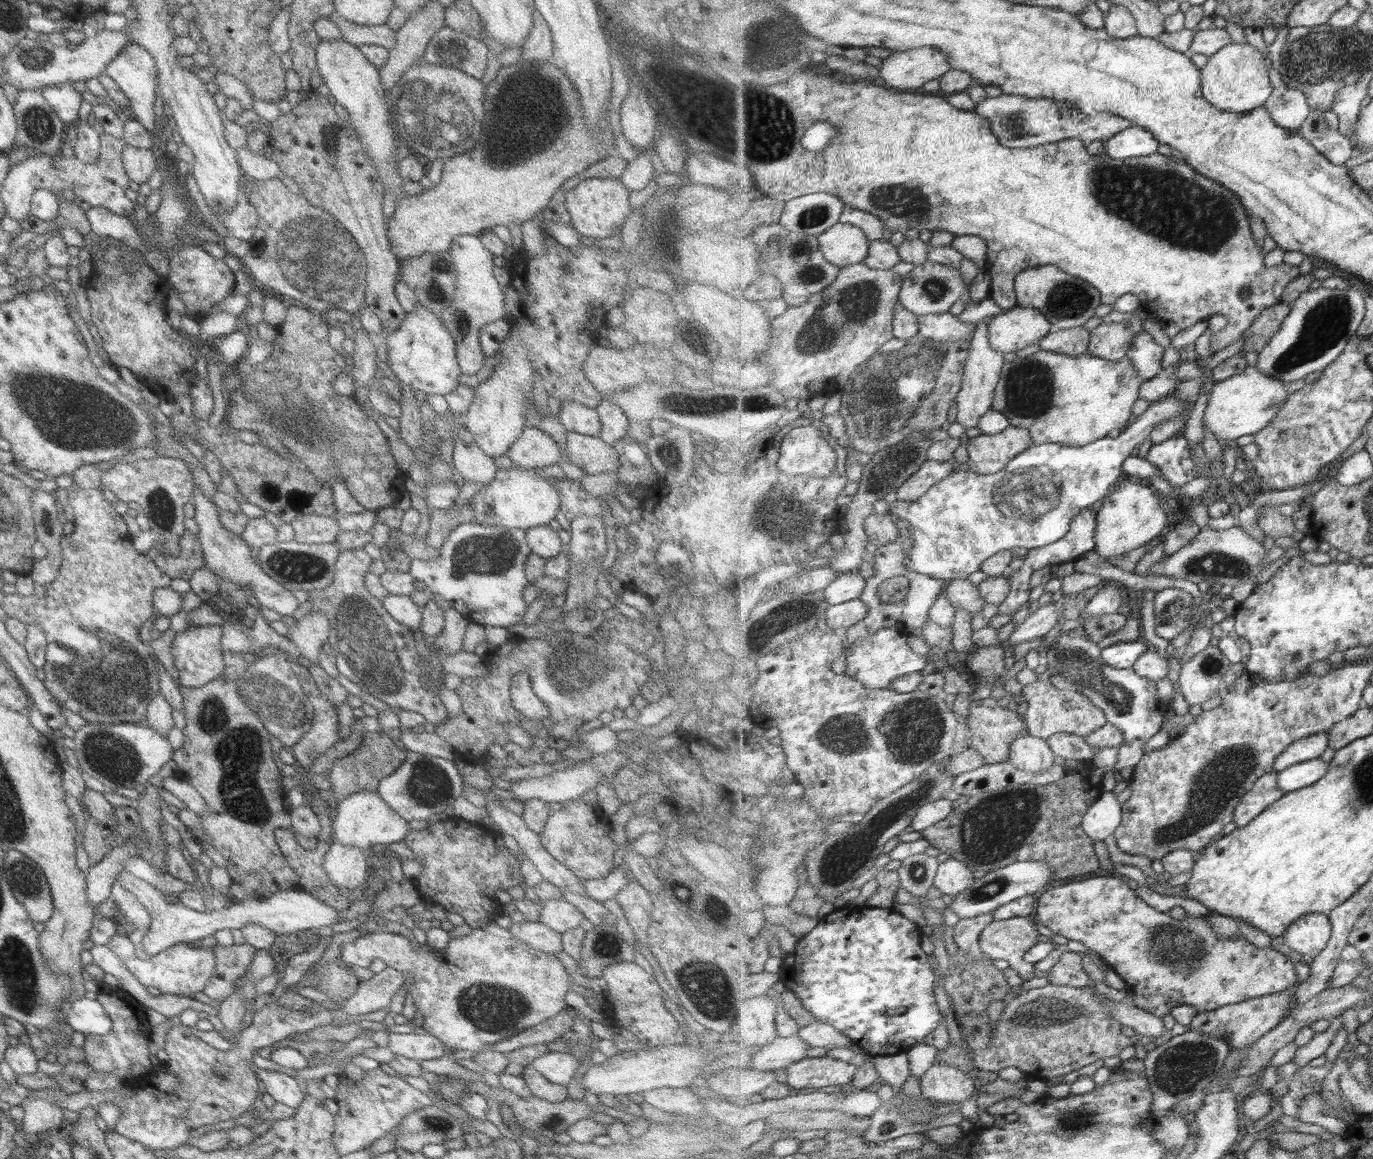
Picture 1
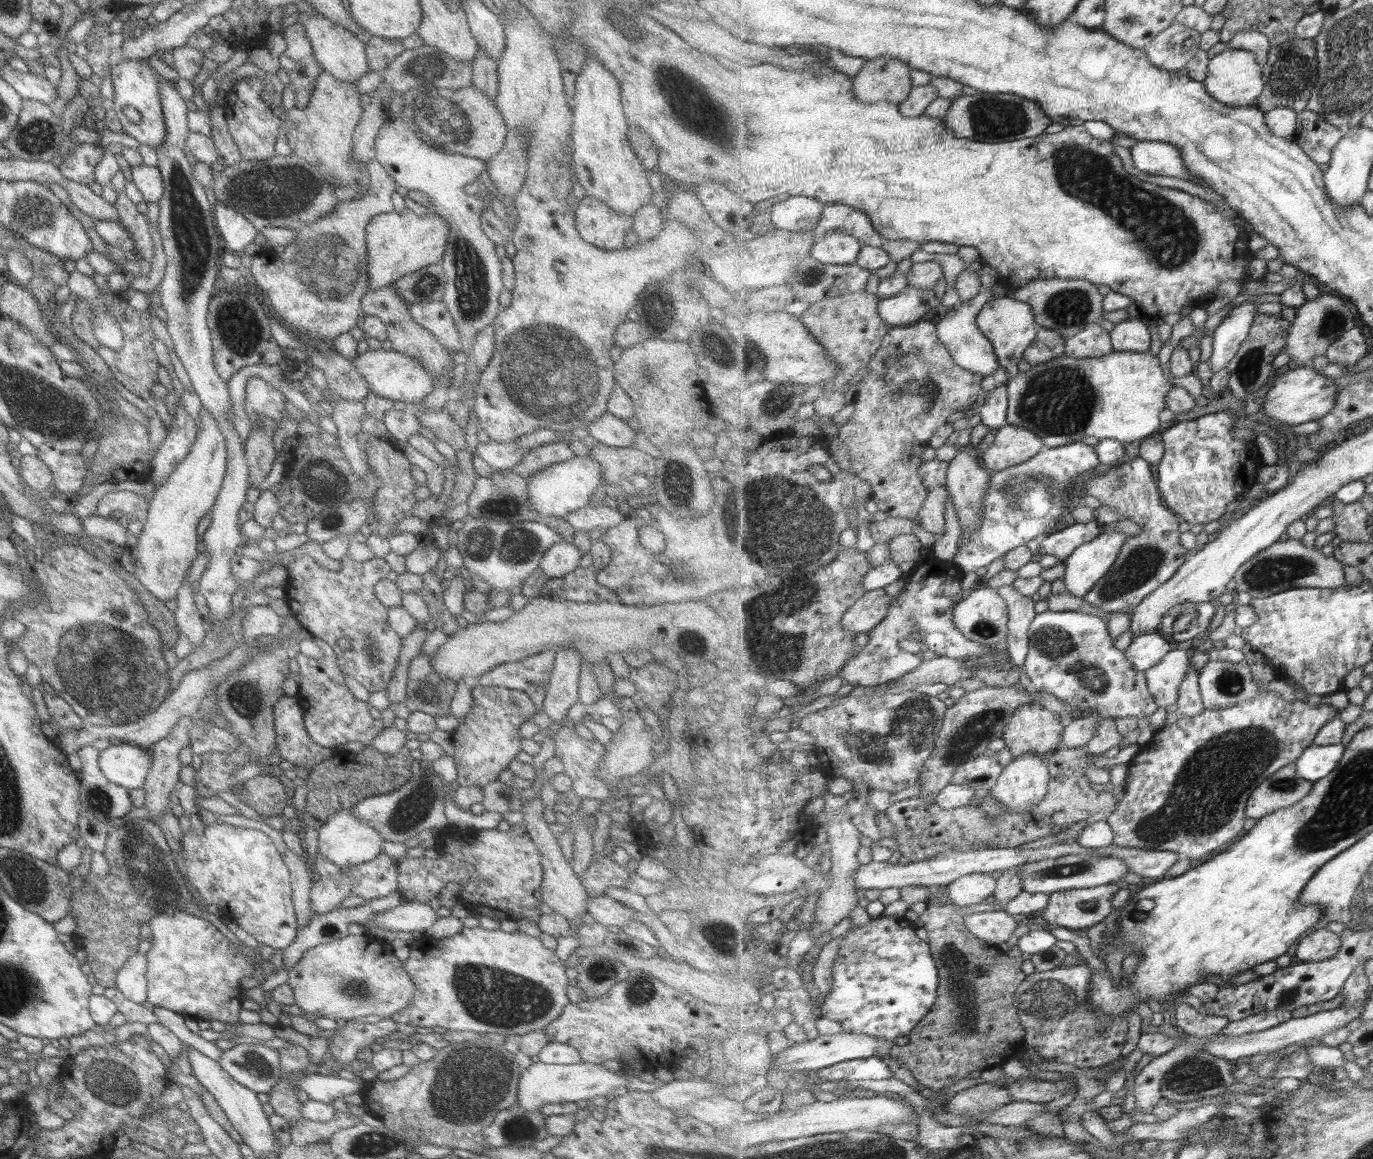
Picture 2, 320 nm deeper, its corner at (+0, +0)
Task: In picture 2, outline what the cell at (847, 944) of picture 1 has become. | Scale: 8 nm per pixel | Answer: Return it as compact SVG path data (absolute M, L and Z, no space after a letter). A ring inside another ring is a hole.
M878 917L868 924L855 926L841 940L832 967L831 990L821 1004L823 1018L839 1022L850 1033L868 1034L888 1041L908 1037L912 1030L931 1013L940 990L940 969L932 949L917 934L915 926L905 918Z

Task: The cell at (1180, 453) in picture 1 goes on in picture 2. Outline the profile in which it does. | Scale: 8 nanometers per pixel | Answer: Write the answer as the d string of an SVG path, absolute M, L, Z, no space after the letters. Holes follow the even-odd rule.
M1219 411L1215 414L1201 416L1200 418L1190 422L1181 421L1180 423L1173 425L1162 433L1162 440L1164 441L1165 446L1165 456L1161 460L1161 463L1158 465L1158 486L1161 487L1162 496L1165 497L1166 506L1170 510L1173 510L1173 512L1175 512L1182 520L1186 521L1190 525L1205 525L1213 521L1223 523L1225 521L1225 517L1227 516L1227 504L1231 504L1235 498L1243 496L1245 490L1247 492L1247 490L1251 488L1253 484L1256 484L1255 475L1262 465L1260 458L1257 455L1254 442L1252 440L1237 438L1234 434L1234 432L1237 430L1239 429L1235 427L1235 424L1233 424L1233 416L1231 416L1229 412Z

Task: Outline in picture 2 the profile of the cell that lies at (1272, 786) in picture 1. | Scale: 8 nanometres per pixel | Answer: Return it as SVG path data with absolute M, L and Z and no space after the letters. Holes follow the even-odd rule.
M1295 762L1284 766L1252 792L1252 796L1247 799L1246 815L1259 820L1276 810L1296 805L1312 792L1313 785L1313 781L1297 772Z

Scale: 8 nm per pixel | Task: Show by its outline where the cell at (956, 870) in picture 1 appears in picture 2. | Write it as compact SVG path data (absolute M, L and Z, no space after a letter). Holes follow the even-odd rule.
M987 874L962 876L948 886L948 895L959 908L973 909L987 898L994 897L998 880Z

